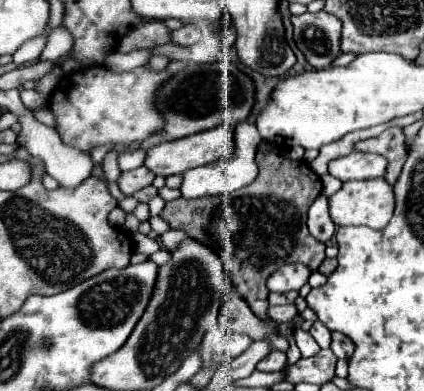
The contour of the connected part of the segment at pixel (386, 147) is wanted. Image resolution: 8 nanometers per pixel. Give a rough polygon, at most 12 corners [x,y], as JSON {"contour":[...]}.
{"contour":[[391,126],[355,150],[389,160],[385,179],[397,182],[407,158],[403,128]]}

